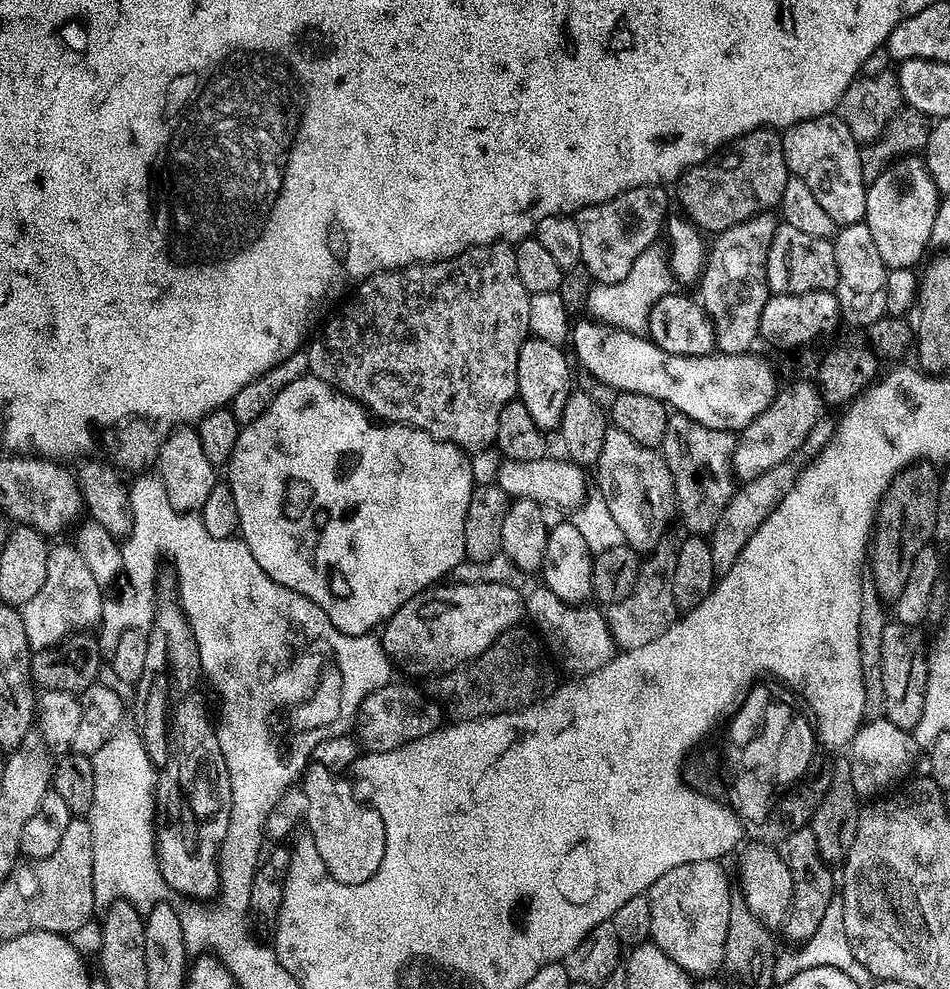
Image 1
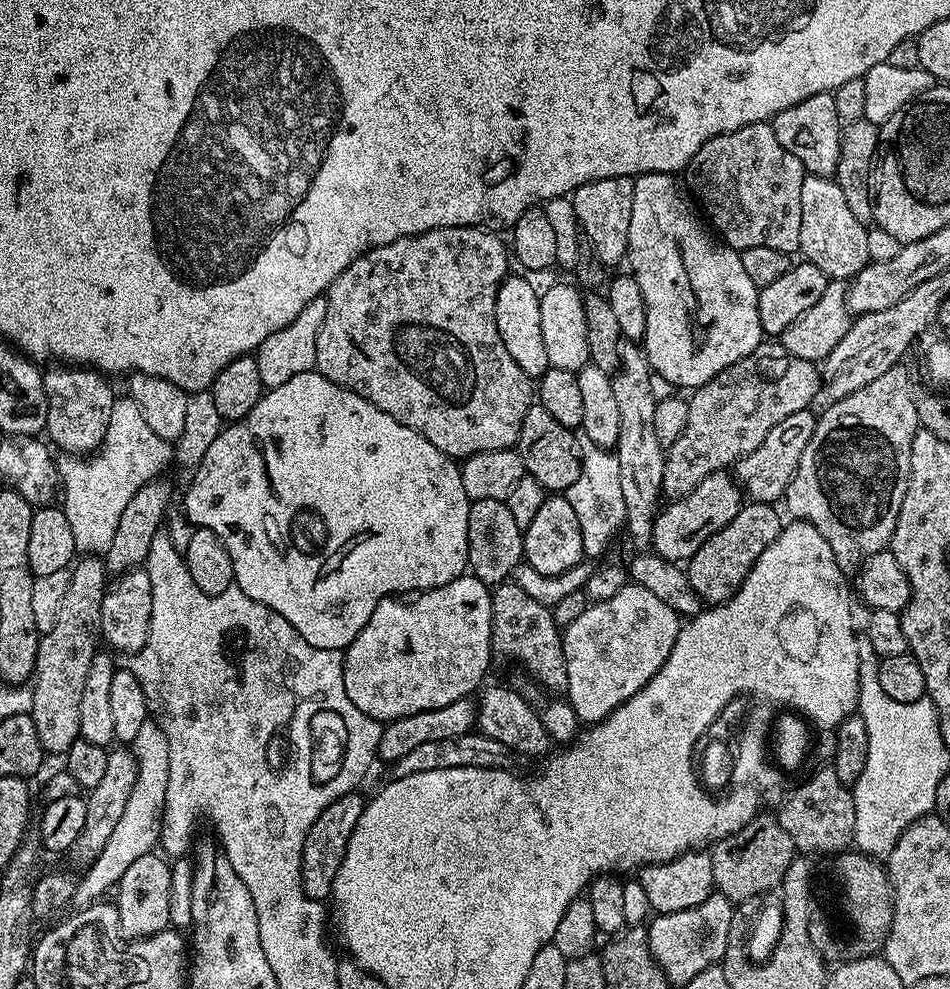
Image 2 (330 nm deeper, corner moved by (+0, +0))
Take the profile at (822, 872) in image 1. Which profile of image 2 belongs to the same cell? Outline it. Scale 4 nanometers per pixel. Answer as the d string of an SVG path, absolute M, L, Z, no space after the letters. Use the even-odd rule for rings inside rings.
M824 766L805 784L800 784L788 796L784 809L778 813L780 825L790 834L797 853L833 852L839 854L853 843L854 802L849 785L843 784L831 767Z

